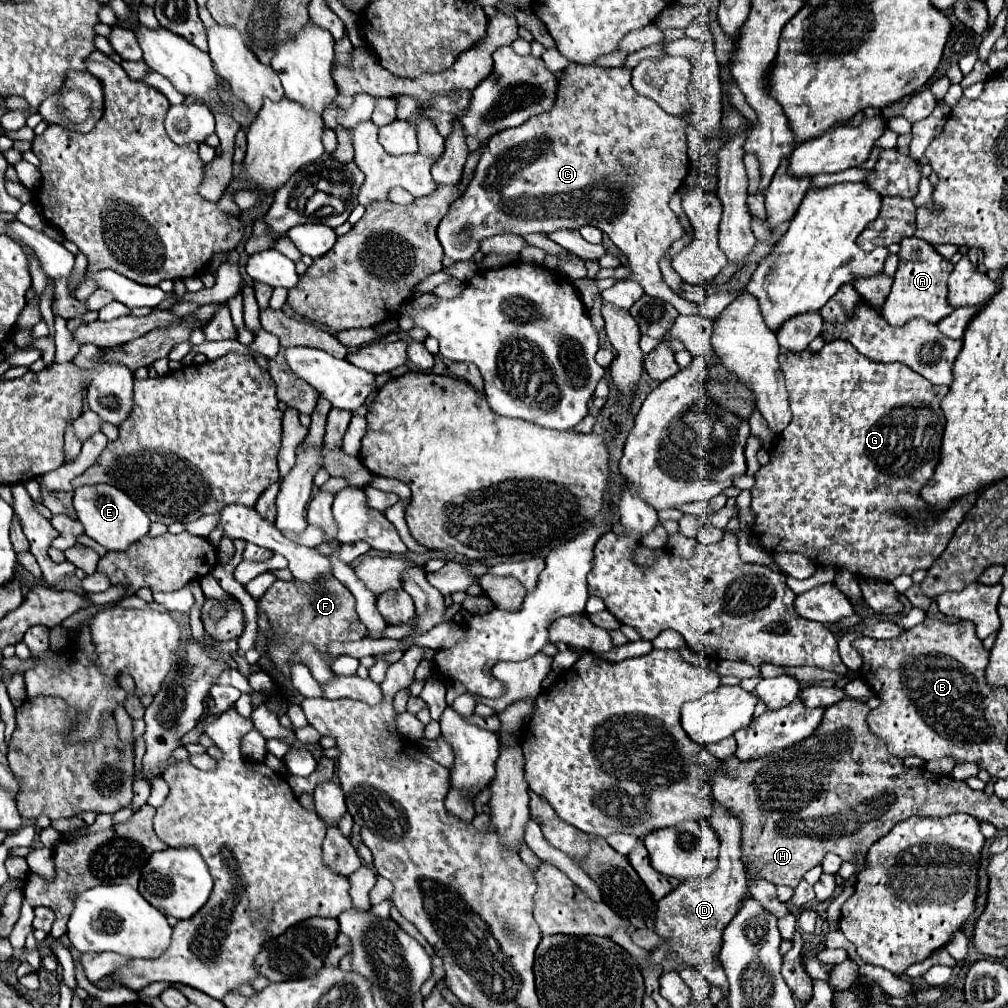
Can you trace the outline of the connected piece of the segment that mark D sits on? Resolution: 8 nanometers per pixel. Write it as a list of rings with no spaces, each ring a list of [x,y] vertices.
[[[715,804],[715,814],[707,822],[721,840],[721,852],[719,852],[719,864],[717,870],[703,880],[685,880],[681,882],[673,892],[663,896],[657,904],[657,920],[655,920],[655,932],[663,938],[667,938],[667,944],[655,948],[649,954],[649,960],[659,964],[663,972],[675,970],[679,964],[689,964],[697,968],[711,986],[719,986],[727,998],[727,978],[721,966],[715,964],[715,954],[719,952],[721,944],[721,932],[723,926],[731,922],[731,918],[739,910],[739,902],[745,896],[747,878],[745,868],[741,864],[739,854],[739,822],[737,818],[731,818],[719,804]]]

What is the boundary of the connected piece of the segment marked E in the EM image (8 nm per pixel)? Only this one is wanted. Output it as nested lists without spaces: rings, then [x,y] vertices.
[[[109,484],[77,488],[73,496],[73,506],[77,512],[77,520],[83,524],[85,534],[107,550],[127,550],[129,544],[143,538],[151,526],[147,514],[123,490]]]

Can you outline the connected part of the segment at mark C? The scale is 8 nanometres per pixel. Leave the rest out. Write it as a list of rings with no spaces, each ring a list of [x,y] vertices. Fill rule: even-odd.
[[[569,64],[565,70],[563,70],[563,76],[561,76],[561,82],[559,82],[559,90],[557,90],[557,100],[555,100],[555,106],[551,112],[545,112],[545,114],[539,114],[531,120],[527,120],[523,126],[517,126],[517,128],[511,128],[511,130],[503,130],[499,134],[495,134],[481,158],[479,158],[479,164],[477,164],[477,170],[475,170],[475,176],[469,184],[469,188],[465,190],[465,194],[461,198],[457,198],[447,216],[441,220],[439,228],[437,228],[437,238],[445,250],[445,256],[449,256],[451,260],[459,262],[459,260],[471,260],[475,256],[475,252],[479,250],[479,242],[487,236],[495,236],[495,234],[529,234],[529,232],[543,232],[543,234],[551,234],[553,230],[579,230],[581,226],[595,226],[599,228],[601,232],[609,234],[609,238],[613,240],[613,244],[629,258],[627,266],[631,268],[633,276],[631,280],[639,282],[645,290],[647,296],[653,296],[653,298],[663,298],[665,302],[673,304],[673,308],[679,312],[679,314],[697,314],[699,308],[697,304],[693,302],[687,302],[683,298],[679,298],[665,282],[663,282],[663,276],[661,276],[661,270],[659,270],[659,258],[665,254],[665,250],[675,242],[679,240],[683,234],[685,234],[685,228],[681,226],[677,214],[669,208],[669,200],[671,196],[683,186],[683,180],[685,176],[689,174],[689,168],[691,168],[691,162],[689,162],[689,156],[687,156],[687,134],[685,134],[685,126],[687,126],[687,120],[683,116],[671,116],[667,114],[659,104],[651,102],[649,98],[643,98],[641,94],[635,92],[635,88],[631,86],[631,70],[629,68],[603,68],[603,66],[585,66],[585,64]]]

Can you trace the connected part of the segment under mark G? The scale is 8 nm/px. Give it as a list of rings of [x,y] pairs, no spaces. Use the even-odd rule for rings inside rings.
[[[841,338],[835,342],[825,342],[825,346],[819,352],[807,350],[807,354],[781,354],[779,356],[781,372],[785,376],[787,394],[789,394],[789,408],[793,412],[793,420],[783,430],[783,434],[775,436],[773,446],[769,448],[769,464],[761,466],[755,474],[755,486],[751,488],[751,512],[755,514],[755,520],[751,524],[751,534],[757,538],[759,548],[765,548],[767,552],[799,552],[805,558],[809,558],[815,564],[825,564],[821,568],[833,568],[833,570],[849,570],[857,578],[877,578],[877,580],[893,580],[899,574],[913,574],[919,568],[929,568],[935,558],[941,556],[941,552],[947,548],[947,542],[951,540],[951,534],[955,528],[963,522],[965,514],[973,508],[977,494],[969,494],[967,498],[959,498],[955,506],[949,506],[943,510],[943,514],[931,514],[931,506],[919,498],[919,490],[933,478],[937,462],[939,462],[939,450],[941,450],[941,438],[943,438],[943,410],[941,400],[943,392],[935,384],[927,382],[923,376],[915,374],[911,368],[893,362],[893,364],[875,364],[861,356],[851,342],[843,342]],[[897,508],[903,508],[907,516],[903,518]]]

